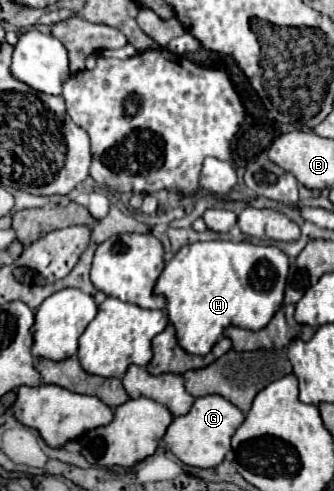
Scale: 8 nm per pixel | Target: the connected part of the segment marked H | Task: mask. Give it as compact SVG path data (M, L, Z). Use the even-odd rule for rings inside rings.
M211 240L195 242L181 248L175 258L161 272L155 292L167 298L167 314L177 330L179 346L189 354L209 354L227 326L239 326L245 330L265 328L273 314L283 304L285 282L289 274L289 256L277 246L255 246L251 242Z

